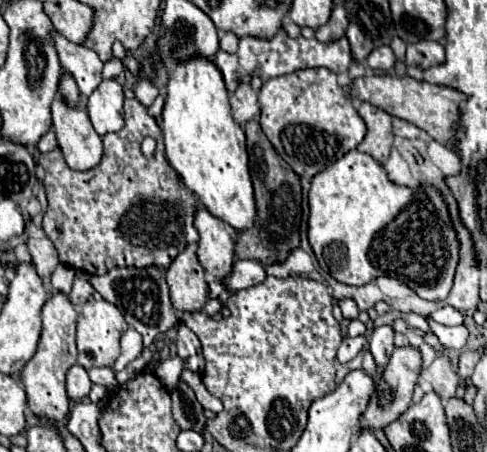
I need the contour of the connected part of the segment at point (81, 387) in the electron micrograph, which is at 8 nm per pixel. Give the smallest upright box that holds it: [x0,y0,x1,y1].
[66,365,92,401]

